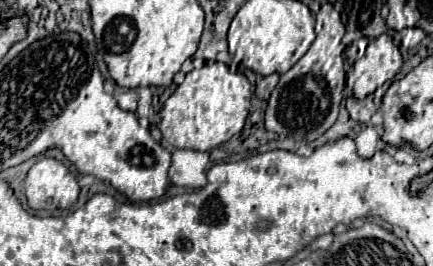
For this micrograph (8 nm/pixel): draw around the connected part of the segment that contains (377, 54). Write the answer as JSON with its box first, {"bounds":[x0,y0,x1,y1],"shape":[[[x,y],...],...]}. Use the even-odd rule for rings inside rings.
{"bounds":[352,34,401,100],"shape":[[[381,34],[379,38],[371,40],[365,56],[359,58],[352,67],[357,78],[353,86],[353,96],[363,100],[365,96],[373,94],[379,86],[383,86],[401,70],[401,64],[401,52],[391,36]]]}

